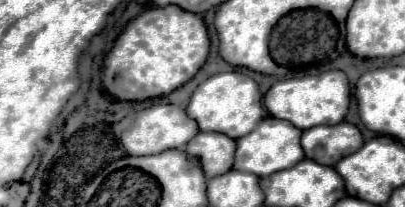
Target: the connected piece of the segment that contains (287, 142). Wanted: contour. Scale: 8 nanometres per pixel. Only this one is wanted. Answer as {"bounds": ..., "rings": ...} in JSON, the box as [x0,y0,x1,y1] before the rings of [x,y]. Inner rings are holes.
{"bounds":[235,117,305,177],"rings":[[[265,117],[255,131],[241,137],[237,141],[237,153],[235,153],[235,165],[237,171],[255,173],[257,177],[267,177],[275,171],[283,171],[287,167],[293,167],[301,159],[305,159],[303,147],[301,147],[301,129],[297,129],[293,123],[287,123],[285,119]]]}

